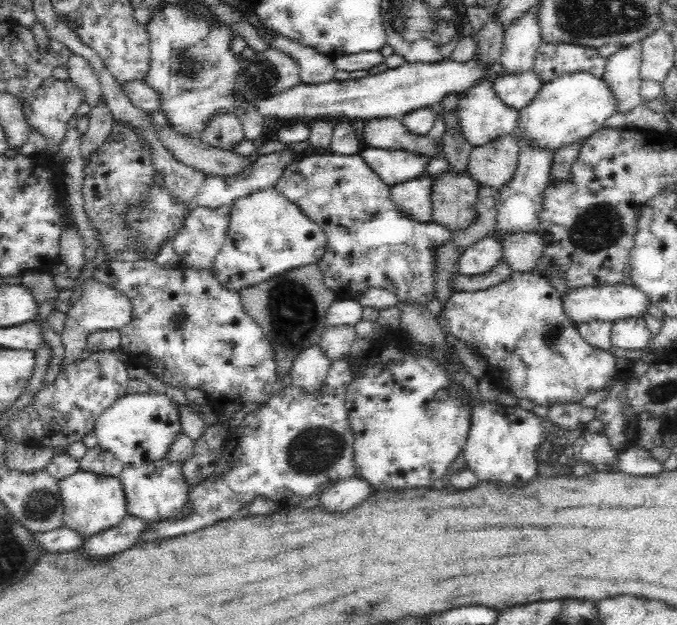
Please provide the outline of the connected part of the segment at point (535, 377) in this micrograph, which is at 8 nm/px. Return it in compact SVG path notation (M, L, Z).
M512 272L508 278L504 278L502 282L496 284L496 286L490 286L486 290L476 290L474 292L453 292L452 296L444 302L441 311L436 315L436 320L442 331L446 334L450 340L461 340L466 346L470 348L477 354L479 354L484 360L486 360L487 365L494 370L494 368L500 368L502 372L505 372L505 380L494 380L500 388L508 390L519 399L526 398L526 400L531 400L534 405L547 406L550 408L554 405L572 404L580 403L584 400L585 396L588 394L594 394L606 386L613 378L619 375L616 368L616 360L609 350L600 350L598 347L590 346L582 339L581 334L578 332L576 326L574 326L573 321L565 314L564 306L562 306L561 295L554 291L554 288L550 287L548 281L542 277L542 274L537 272Z

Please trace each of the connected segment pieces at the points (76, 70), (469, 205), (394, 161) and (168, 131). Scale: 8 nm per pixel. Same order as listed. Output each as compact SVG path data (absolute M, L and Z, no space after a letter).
M71 54L65 65L68 69L68 79L82 91L83 101L91 107L96 106L103 94L100 81L90 63L76 54Z
M442 173L431 183L432 221L454 233L467 229L477 217L479 184L470 175Z
M364 146L359 155L388 186L421 177L429 162L428 157L418 154L373 146Z
M155 126L162 144L176 160L186 166L210 175L242 175L248 171L251 161L234 151L210 146L200 137L186 137L174 132L171 127Z

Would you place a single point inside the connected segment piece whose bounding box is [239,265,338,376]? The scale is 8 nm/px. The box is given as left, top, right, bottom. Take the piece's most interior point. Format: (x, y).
(291, 308)

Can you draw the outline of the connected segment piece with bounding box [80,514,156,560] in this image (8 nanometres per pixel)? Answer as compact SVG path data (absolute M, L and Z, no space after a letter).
M127 514L117 526L92 536L90 540L84 540L80 549L86 556L94 558L94 560L102 560L116 552L128 550L155 525L154 522L143 521L142 518L131 517Z

